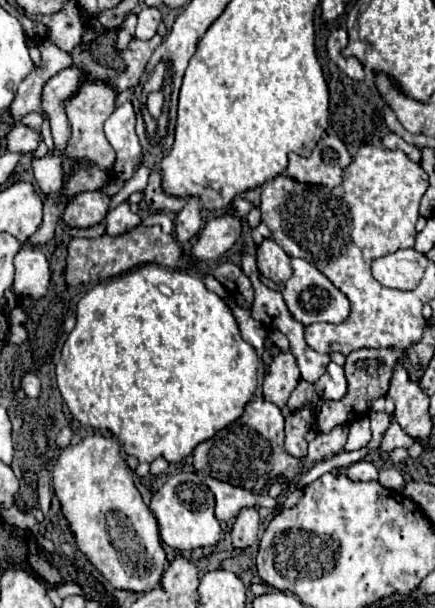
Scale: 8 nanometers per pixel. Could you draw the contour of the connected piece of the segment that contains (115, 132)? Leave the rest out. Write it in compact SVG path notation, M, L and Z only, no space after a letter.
M131 102L117 107L110 114L110 118L104 122L104 134L116 152L114 170L116 170L116 176L124 182L132 178L134 168L142 154L142 146L138 142L138 134L134 126L136 126L136 114Z

